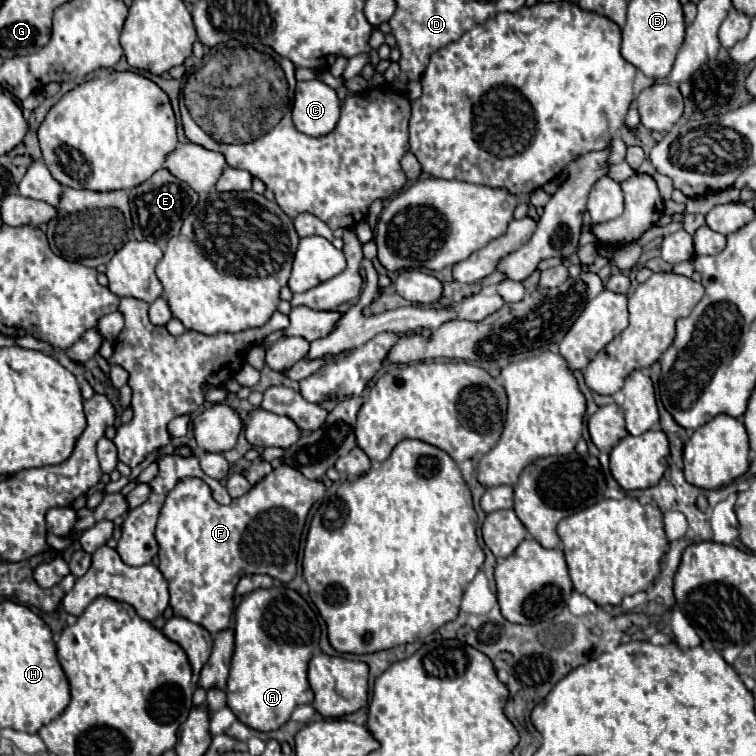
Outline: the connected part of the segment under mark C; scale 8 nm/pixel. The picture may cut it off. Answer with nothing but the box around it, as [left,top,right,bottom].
[292,79,340,135]

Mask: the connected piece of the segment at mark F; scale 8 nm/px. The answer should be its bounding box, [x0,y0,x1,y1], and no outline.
[156,463,324,635]

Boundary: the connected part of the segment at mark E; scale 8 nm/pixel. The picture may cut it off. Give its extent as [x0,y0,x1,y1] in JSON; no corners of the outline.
[128,169,198,249]

